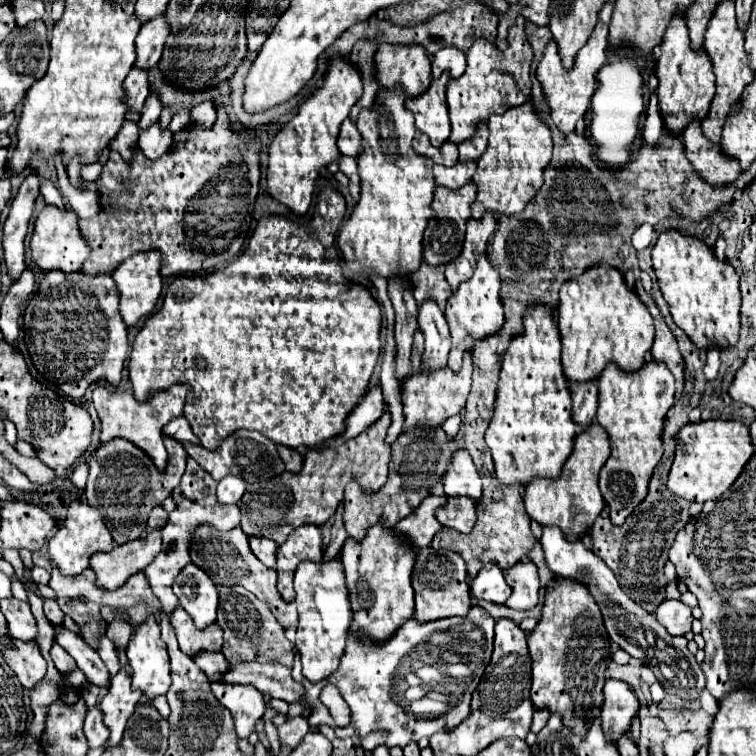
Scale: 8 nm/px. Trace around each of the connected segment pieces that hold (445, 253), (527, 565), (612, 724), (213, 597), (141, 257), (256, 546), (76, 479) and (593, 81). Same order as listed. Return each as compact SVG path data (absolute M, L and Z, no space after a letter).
M475 183L463 185L459 193L447 193L447 189L435 189L433 197L433 211L437 213L435 221L429 221L425 235L423 235L423 259L429 265L447 265L461 255L463 241L465 241L465 223L471 219L471 203L475 201Z
M529 559L519 561L519 565L513 565L505 573L505 581L513 589L511 597L505 603L507 607L517 611L529 611L537 605L539 575L537 575L537 567Z
M607 679L603 693L605 693L605 703L601 711L603 733L607 733L609 743L617 745L619 739L629 733L631 723L639 711L639 701L623 681L615 679Z
M187 565L175 579L179 605L191 615L197 629L207 629L217 621L217 587L197 565Z
M155 251L137 253L119 265L111 275L121 297L119 309L127 327L135 327L141 317L149 317L161 295L161 257Z
M249 539L253 555L269 569L275 569L275 557L277 557L277 545L269 539Z
M79 463L79 465L73 469L73 473L71 473L71 481L73 481L73 485L83 493L83 489L85 489L85 481L87 481L87 467L85 467L85 463Z
M607 1L607 5L601 9L597 27L595 27L595 31L591 33L591 37L589 37L587 45L583 47L581 55L577 57L575 69L571 69L571 73L567 73L567 71L563 69L553 41L551 41L551 45L545 49L543 59L539 61L539 67L537 67L537 73L535 73L535 75L537 75L539 83L541 83L543 97L545 97L545 103L547 103L547 107L549 107L551 119L553 119L555 127L557 127L561 133L565 133L565 135L571 133L571 131L575 131L577 121L579 121L581 117L585 117L585 113L587 113L587 109L589 109L589 103L591 103L591 97L593 97L595 87L597 87L597 71L599 71L599 69L605 65L605 61L607 61L607 27L609 27L613 3L615 3L615 1Z

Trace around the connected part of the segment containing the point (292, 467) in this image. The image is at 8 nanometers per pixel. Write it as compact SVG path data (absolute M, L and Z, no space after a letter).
M277 445L277 451L285 463L287 471L299 471L303 465L303 455L295 449L283 449L283 445Z

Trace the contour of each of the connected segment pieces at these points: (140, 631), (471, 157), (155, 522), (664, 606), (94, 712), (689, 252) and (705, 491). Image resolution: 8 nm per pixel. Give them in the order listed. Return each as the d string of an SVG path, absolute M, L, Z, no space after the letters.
M151 615L143 625L137 627L137 633L131 637L127 645L127 657L133 667L133 689L139 689L149 701L153 701L159 695L165 695L171 687L169 677L169 655L165 649L165 643L161 639L161 627Z
M483 125L483 129L479 129L479 137L473 137L473 141L463 141L463 145L459 145L459 161L477 161L487 149L487 135L487 125Z
M155 507L155 509L151 511L151 531L163 529L163 527L167 525L167 521L169 521L169 515L167 515L161 507Z
M663 601L657 611L657 621L661 621L665 625L665 629L671 635L685 635L691 631L691 623L693 623L693 615L691 615L691 607L687 607L683 601Z
M91 707L85 717L85 737L89 747L103 747L107 743L107 727L103 725L103 713L97 707Z
M677 231L661 233L653 247L653 271L659 281L663 299L669 305L671 317L681 327L697 349L727 349L739 339L739 275L727 261L719 261L715 253L697 237L687 237Z
M739 421L689 423L677 437L675 461L669 471L667 487L671 489L671 493L687 501L705 503L709 499L719 499L741 475L753 453L755 447L751 443L749 427Z

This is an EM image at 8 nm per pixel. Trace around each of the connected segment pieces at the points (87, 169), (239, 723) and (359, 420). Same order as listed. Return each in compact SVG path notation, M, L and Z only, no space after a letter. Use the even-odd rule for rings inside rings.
M93 163L93 165L83 165L83 169L79 171L79 177L83 179L83 181L95 181L95 179L99 179L99 175L101 175L101 165L99 163Z
M231 683L211 685L211 691L231 711L237 735L241 739L247 739L255 729L255 723L267 709L263 693L251 689L249 685L231 685Z
M375 383L367 395L361 399L361 403L353 409L353 413L347 417L347 429L343 437L339 439L353 439L359 433L363 433L367 427L371 427L381 415L385 413L385 403L383 403L383 389L381 383Z

